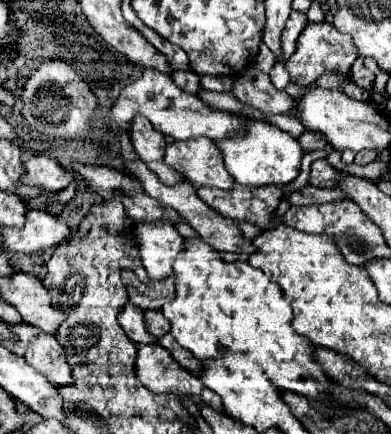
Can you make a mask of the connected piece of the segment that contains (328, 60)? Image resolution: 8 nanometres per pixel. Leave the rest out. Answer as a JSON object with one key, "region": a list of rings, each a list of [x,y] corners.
{"region":[[[309,21],[297,39],[297,51],[285,61],[285,67],[291,75],[291,83],[311,85],[319,77],[319,73],[323,73],[325,69],[349,69],[357,57],[359,55],[357,55],[355,43],[351,41],[349,35],[339,33],[333,23],[327,23],[327,21],[311,23]]]}

